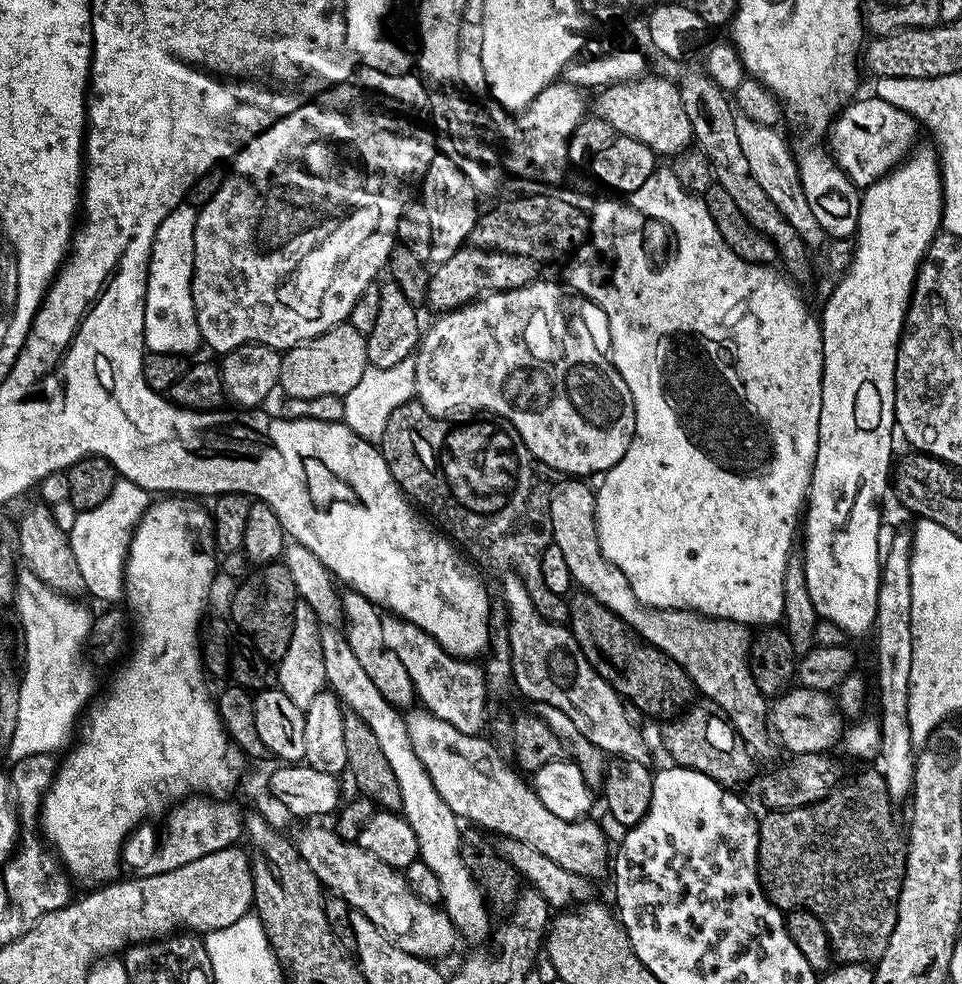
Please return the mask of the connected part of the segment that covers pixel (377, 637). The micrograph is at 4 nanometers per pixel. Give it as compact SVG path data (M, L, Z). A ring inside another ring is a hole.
M351 590L343 593L342 624L346 629L350 650L354 650L354 658L358 658L358 662L362 662L362 670L366 670L366 674L370 674L370 682L374 682L374 686L378 686L378 690L382 690L382 694L389 703L395 705L397 709L404 710L409 707L407 704L413 703L414 700L410 674L406 674L406 666L402 666L398 654L391 652L384 644L380 618L381 613L376 605L371 604L362 594Z

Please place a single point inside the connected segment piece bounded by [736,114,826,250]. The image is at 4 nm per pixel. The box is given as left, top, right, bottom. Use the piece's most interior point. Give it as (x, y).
(771, 160)

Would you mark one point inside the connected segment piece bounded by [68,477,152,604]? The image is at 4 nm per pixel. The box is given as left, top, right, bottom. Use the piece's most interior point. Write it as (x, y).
(99, 539)

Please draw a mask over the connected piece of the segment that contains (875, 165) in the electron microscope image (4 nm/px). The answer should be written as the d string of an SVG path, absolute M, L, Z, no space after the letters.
M872 94L841 109L831 125L828 148L854 185L865 188L891 172L911 153L918 130L920 124L915 117Z

